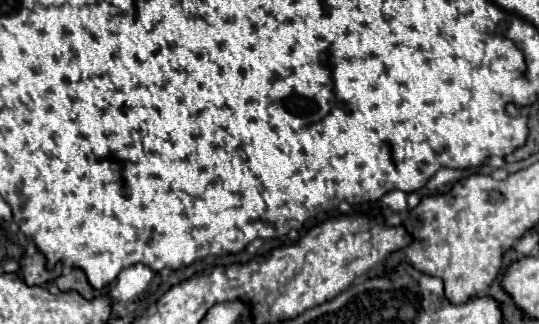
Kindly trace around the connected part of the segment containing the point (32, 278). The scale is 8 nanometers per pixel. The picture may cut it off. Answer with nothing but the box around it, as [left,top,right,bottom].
[19,254,62,286]

